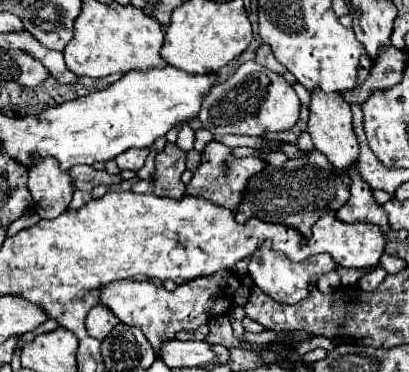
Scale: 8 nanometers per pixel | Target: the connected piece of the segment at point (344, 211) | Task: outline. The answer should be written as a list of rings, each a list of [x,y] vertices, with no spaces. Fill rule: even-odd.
[[[350,167],[350,177],[352,177],[350,198],[336,212],[337,218],[345,223],[376,223],[380,227],[380,231],[386,233],[386,229],[390,229],[386,211],[382,209],[382,205],[378,205],[374,201],[372,187],[360,177],[358,169],[354,169],[354,167]]]

